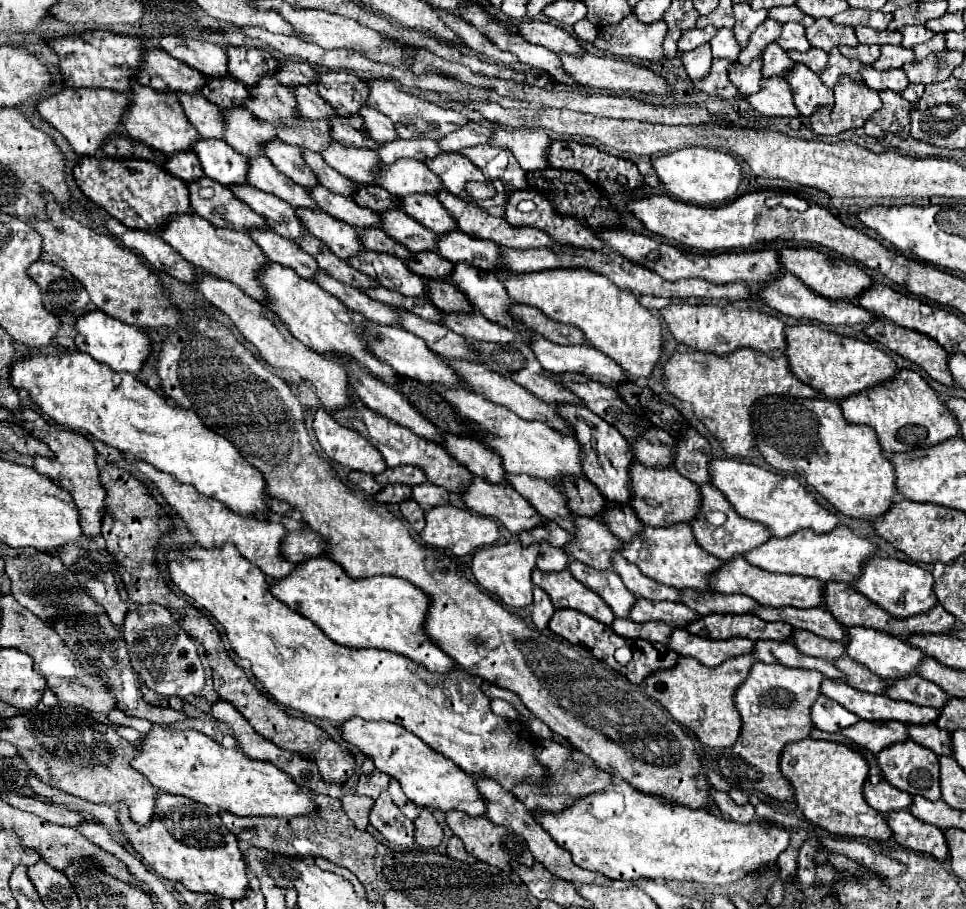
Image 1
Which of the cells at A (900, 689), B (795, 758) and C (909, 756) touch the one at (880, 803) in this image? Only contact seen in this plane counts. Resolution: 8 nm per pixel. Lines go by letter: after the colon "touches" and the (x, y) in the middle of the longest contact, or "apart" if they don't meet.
A: apart
B: touches (868, 802)
C: touches (896, 787)

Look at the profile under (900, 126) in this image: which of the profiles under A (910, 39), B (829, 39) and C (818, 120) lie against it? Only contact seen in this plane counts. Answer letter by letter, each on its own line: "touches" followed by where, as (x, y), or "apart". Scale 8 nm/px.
A: apart
B: apart
C: touches (876, 112)

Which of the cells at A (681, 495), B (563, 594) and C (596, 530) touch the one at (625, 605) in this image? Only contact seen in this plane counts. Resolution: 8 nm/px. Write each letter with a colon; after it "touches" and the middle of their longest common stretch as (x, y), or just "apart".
A: apart
B: touches (592, 591)
C: touches (590, 565)

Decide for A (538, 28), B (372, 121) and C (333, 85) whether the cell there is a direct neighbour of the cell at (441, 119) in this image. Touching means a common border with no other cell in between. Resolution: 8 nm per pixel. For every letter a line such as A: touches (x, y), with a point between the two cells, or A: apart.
A: apart
B: touches (385, 115)
C: touches (369, 92)

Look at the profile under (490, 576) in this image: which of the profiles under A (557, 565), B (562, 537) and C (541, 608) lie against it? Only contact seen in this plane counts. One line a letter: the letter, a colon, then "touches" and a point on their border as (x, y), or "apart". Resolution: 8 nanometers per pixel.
A: touches (538, 555)
B: touches (526, 545)
C: touches (532, 596)

